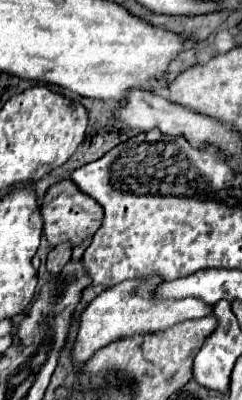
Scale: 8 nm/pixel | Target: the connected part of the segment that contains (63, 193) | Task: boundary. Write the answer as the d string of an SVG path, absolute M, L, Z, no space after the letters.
M63 180L53 184L41 204L41 216L43 216L43 234L51 246L71 242L71 246L79 246L83 240L91 240L93 234L101 228L103 222L103 208L91 200L91 196L79 192L73 182Z

